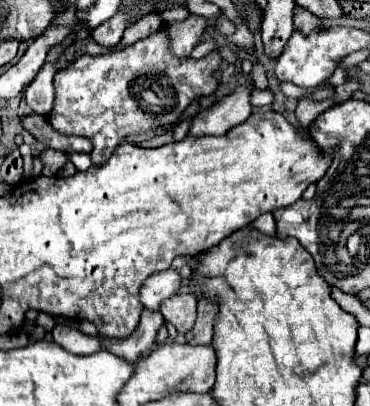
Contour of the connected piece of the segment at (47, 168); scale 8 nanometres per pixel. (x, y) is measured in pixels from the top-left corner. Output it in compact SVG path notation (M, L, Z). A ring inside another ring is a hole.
M46 148L46 150L40 152L40 160L42 160L42 164L44 164L42 174L44 174L44 176L54 176L54 174L58 174L58 170L60 170L64 164L70 162L70 156L64 154L64 152Z

